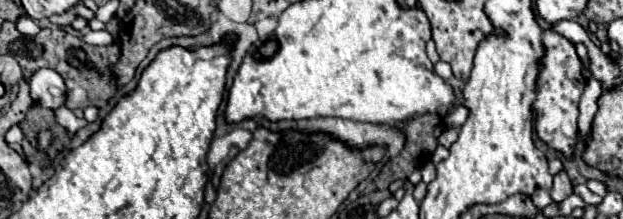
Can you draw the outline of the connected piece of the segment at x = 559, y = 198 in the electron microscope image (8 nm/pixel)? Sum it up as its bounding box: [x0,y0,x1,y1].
[551,172,573,202]

